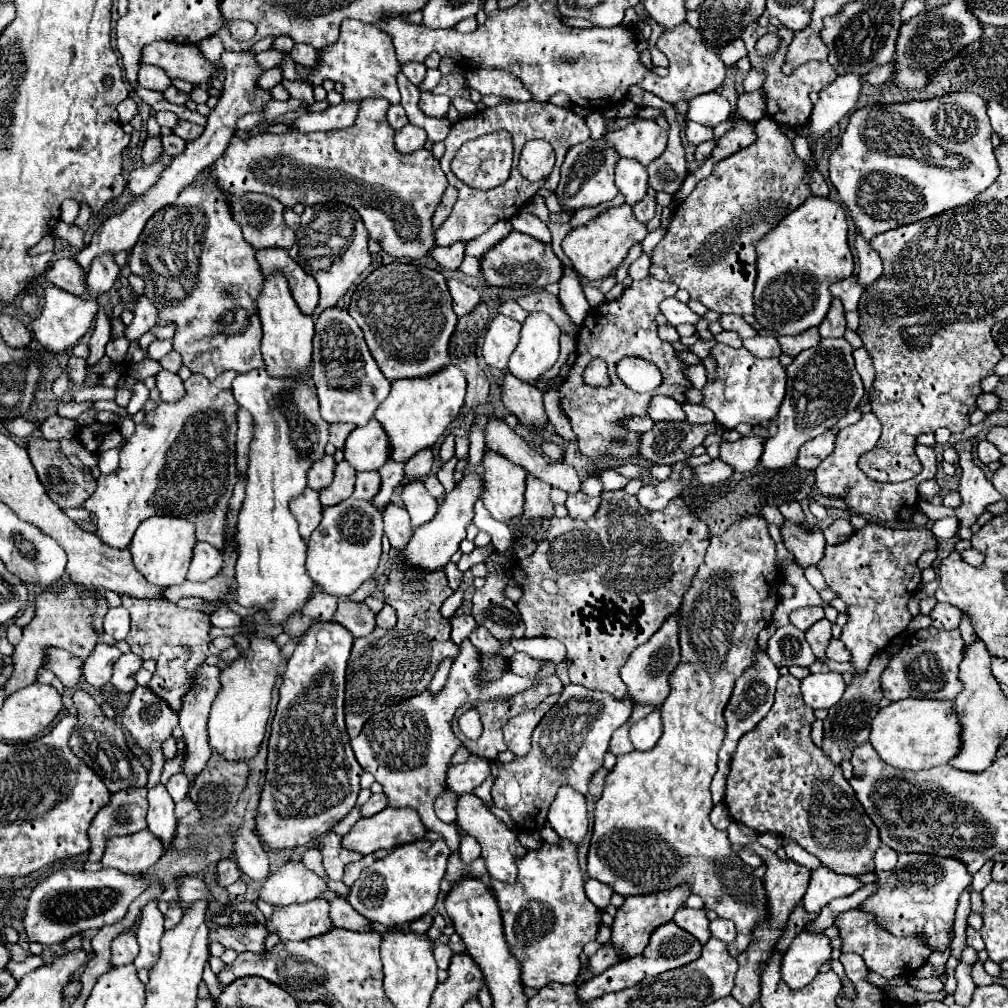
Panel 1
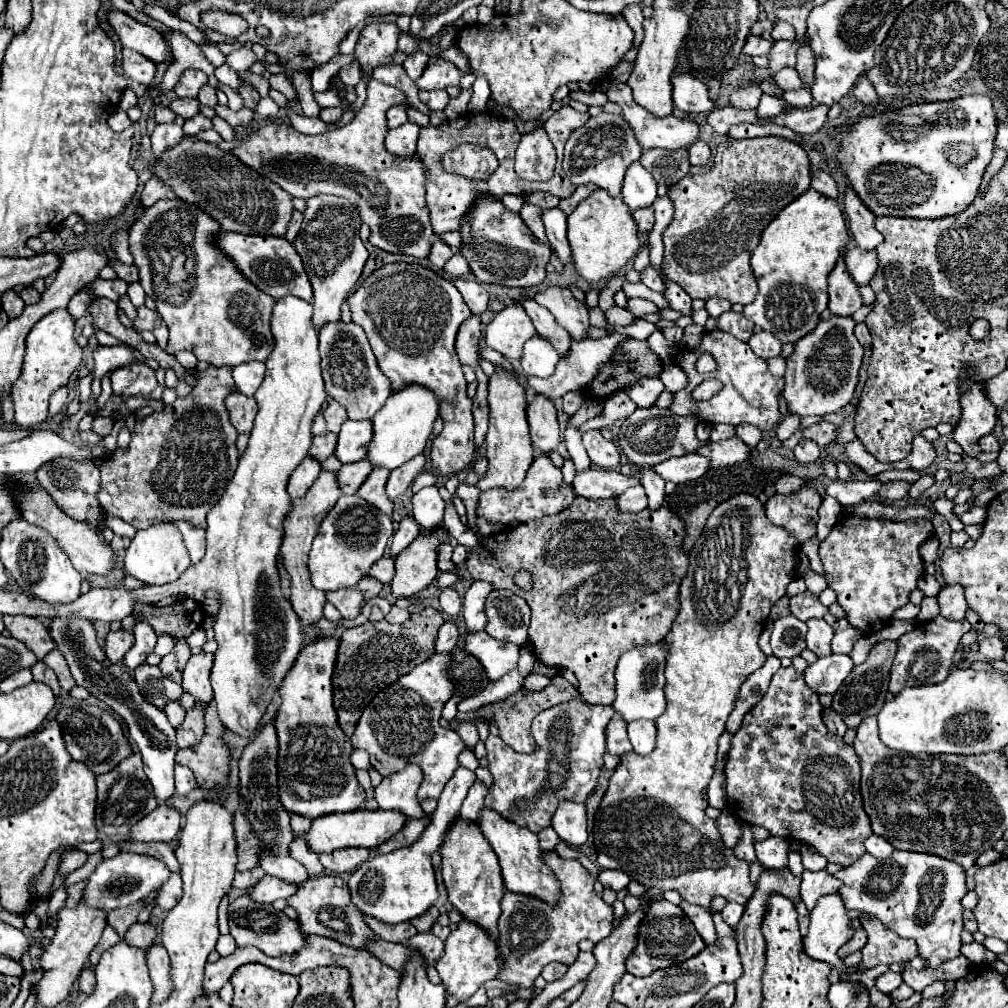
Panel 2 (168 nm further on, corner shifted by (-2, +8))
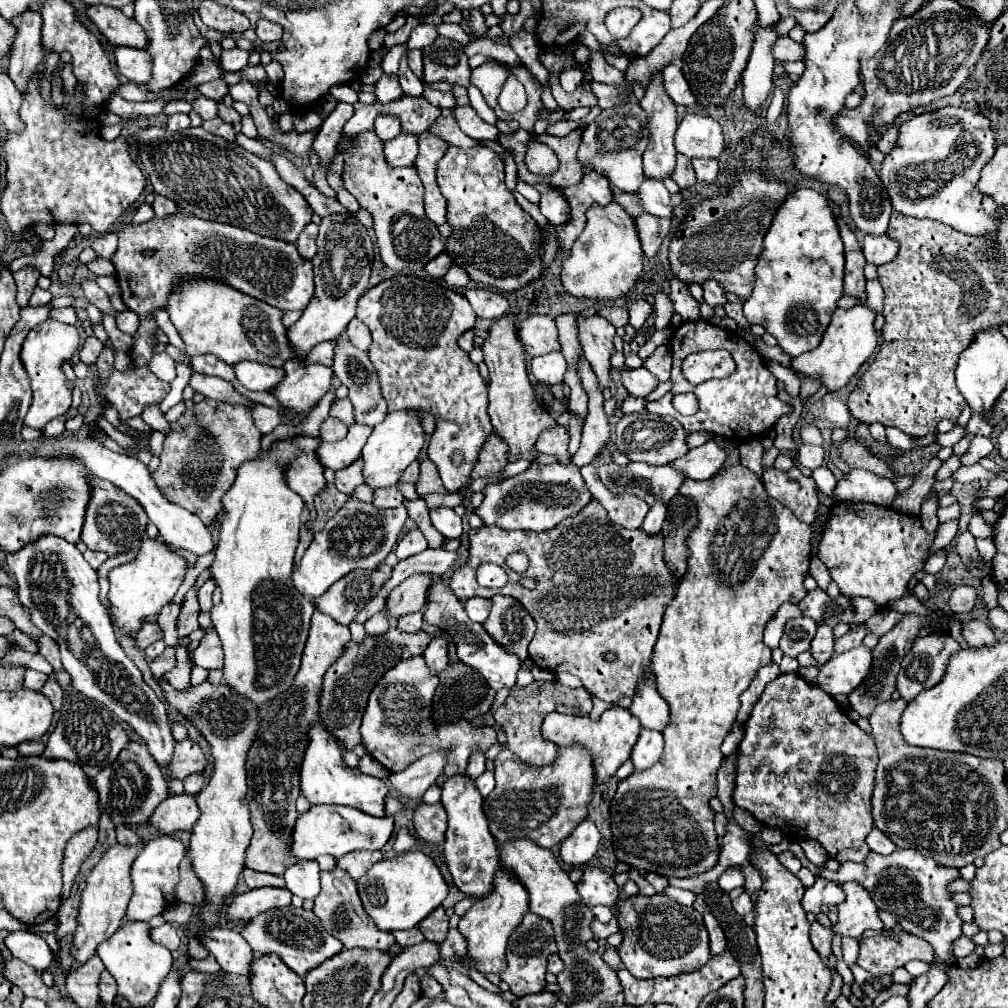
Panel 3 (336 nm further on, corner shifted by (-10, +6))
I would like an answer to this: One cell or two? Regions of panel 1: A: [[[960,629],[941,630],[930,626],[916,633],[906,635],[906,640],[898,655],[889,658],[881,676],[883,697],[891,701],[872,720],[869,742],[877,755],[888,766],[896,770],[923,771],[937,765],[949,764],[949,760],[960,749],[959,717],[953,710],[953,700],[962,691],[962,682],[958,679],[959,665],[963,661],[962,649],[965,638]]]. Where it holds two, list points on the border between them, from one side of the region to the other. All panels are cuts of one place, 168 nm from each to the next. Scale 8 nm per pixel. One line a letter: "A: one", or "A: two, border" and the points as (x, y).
A: two, border (952, 700), (909, 697), (891, 702)

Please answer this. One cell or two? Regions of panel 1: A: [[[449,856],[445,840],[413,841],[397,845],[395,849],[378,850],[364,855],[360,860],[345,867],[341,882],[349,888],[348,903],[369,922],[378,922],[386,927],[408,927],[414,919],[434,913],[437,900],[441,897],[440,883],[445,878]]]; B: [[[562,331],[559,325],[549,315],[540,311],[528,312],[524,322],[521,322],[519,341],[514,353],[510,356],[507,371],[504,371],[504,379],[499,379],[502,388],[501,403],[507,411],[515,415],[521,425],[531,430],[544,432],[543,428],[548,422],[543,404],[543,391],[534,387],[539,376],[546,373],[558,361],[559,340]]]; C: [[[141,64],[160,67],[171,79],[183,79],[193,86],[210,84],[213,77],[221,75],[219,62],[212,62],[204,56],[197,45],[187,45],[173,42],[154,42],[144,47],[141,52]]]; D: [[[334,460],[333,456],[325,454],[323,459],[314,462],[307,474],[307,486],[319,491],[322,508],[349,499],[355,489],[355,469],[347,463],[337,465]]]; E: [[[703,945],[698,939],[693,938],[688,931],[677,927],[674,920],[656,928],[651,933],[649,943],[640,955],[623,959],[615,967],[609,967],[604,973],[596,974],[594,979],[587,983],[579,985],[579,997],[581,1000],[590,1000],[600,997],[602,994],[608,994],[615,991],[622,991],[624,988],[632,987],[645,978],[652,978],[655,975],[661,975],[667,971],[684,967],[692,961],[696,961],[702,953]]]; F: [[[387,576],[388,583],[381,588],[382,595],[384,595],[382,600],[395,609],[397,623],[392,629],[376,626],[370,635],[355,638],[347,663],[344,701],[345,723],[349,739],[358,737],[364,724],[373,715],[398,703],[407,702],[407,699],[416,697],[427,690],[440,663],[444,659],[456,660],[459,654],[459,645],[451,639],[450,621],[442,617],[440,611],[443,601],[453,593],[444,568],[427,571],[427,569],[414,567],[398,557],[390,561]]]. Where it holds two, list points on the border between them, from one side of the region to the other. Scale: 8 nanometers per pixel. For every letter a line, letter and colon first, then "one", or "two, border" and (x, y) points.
A: two, border (391, 852), (388, 852), (382, 858), (375, 860), (367, 866), (357, 876), (350, 888)
B: two, border (507, 371), (521, 380), (532, 384)
C: one
D: two, border (336, 463), (331, 481), (319, 492)
E: one
F: one

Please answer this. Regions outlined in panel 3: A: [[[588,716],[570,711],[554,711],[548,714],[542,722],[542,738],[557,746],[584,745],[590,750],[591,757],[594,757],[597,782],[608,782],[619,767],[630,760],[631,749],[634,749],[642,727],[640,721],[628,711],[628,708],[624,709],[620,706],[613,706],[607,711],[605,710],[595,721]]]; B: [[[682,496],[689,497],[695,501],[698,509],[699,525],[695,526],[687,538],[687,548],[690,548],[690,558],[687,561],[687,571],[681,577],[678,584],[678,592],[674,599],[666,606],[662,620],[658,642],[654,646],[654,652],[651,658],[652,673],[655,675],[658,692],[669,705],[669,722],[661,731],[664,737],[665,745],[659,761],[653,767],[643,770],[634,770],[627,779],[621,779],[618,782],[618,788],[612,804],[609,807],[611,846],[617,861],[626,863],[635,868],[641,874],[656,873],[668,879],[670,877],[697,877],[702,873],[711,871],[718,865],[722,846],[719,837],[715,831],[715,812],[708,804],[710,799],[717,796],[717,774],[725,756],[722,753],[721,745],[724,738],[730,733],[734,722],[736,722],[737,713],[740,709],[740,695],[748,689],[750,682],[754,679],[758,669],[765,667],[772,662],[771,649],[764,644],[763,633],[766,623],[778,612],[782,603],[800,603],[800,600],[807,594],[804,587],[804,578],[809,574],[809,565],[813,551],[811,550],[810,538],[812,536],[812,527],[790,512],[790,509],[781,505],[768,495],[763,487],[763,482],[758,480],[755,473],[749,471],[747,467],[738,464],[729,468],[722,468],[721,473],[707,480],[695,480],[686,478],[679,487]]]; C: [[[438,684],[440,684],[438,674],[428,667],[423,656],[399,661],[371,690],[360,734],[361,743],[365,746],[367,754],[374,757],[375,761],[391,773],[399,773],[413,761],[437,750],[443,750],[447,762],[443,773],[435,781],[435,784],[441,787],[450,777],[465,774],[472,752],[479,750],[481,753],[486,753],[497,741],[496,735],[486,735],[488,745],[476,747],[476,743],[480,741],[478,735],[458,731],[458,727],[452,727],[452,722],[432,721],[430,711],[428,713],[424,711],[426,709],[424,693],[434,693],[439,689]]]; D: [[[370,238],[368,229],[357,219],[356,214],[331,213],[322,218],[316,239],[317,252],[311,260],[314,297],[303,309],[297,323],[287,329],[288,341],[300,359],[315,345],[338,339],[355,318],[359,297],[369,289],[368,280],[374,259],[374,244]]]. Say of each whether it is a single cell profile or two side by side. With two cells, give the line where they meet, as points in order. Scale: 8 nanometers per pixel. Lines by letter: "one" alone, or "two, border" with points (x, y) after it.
A: one
B: one
C: one
D: one

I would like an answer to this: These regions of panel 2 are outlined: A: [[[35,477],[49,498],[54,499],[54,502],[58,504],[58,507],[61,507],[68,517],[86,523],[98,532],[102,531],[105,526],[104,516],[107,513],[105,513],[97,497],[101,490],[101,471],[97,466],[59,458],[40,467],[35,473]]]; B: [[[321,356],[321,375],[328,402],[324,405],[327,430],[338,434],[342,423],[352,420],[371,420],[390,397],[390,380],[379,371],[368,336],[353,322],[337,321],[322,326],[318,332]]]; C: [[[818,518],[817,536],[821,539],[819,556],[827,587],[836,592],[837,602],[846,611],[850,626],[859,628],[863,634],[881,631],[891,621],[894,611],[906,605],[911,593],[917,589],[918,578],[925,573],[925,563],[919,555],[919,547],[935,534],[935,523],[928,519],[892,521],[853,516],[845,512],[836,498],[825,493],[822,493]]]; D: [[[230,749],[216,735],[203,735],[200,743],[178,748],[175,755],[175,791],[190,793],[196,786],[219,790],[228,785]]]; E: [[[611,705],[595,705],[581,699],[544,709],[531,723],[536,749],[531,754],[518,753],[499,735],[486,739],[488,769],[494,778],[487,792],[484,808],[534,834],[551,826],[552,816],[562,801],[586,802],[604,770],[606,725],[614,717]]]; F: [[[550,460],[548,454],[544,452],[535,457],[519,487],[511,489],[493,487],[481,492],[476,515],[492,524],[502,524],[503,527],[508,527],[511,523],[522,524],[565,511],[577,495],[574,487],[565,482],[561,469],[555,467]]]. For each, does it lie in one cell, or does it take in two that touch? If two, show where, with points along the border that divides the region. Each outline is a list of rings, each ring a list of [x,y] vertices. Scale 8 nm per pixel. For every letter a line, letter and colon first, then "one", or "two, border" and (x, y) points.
A: one
B: two, border (328, 399), (335, 399), (345, 409), (348, 417)
C: two, border (845, 512), (836, 520), (829, 532), (821, 540)
D: two, border (176, 764), (179, 763), (185, 766), (193, 774), (197, 785)
E: one
F: one

